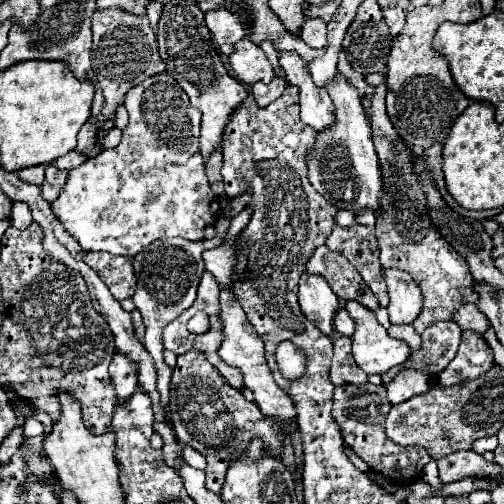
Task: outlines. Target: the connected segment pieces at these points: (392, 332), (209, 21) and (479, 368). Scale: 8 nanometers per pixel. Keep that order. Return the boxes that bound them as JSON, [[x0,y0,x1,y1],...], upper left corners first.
[[388,325,420,349],[205,9,246,55],[438,331,494,387]]

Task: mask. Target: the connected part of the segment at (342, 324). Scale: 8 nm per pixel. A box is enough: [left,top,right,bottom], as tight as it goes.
[334,309,354,335]

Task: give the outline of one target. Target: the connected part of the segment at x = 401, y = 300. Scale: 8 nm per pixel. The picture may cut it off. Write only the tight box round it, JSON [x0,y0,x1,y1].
[384,269,422,323]

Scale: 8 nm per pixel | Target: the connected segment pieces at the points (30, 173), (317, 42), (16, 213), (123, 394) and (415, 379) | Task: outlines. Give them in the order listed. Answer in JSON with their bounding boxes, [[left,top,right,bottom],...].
[[18,165,44,185],[300,19,326,47],[12,203,32,229],[110,355,136,401],[386,369,430,405]]

